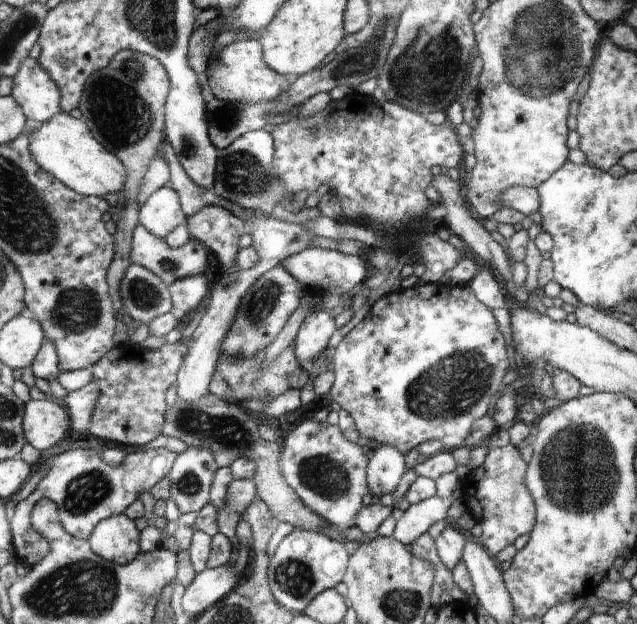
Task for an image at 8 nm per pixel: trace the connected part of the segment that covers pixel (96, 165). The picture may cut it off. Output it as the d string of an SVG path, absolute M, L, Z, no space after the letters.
M63 111L53 119L41 123L30 136L30 149L35 162L45 169L51 176L58 178L64 185L74 189L81 196L108 197L108 194L119 194L126 186L126 178L129 174L126 165L119 160L115 153L108 150L90 131L89 126L81 118L77 119Z

